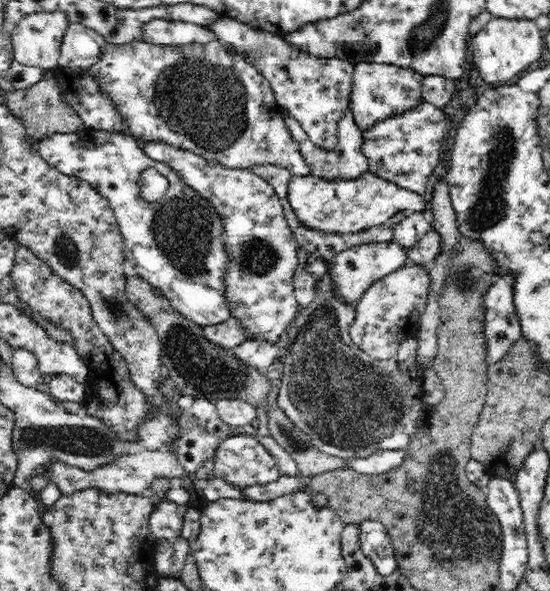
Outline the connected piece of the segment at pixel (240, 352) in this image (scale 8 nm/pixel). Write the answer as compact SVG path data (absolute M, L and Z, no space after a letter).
M248 339L232 350L233 356L246 367L258 369L263 373L269 365L274 363L277 355L280 354L280 347L277 343L267 343L267 341L256 341Z

